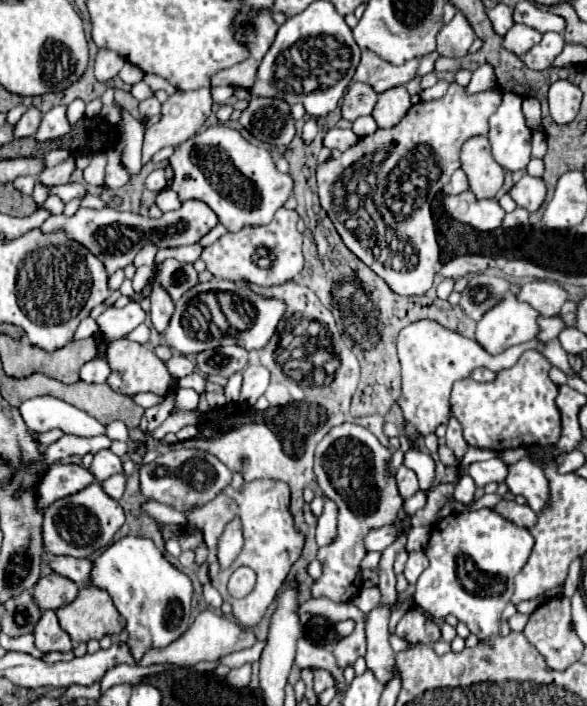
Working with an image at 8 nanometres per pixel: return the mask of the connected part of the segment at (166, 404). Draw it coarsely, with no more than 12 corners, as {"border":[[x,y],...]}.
{"border":[[174,396],[148,408],[140,420],[140,428],[150,434],[168,418],[174,408]]}

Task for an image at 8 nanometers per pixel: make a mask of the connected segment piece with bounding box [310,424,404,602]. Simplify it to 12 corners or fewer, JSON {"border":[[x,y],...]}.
{"border":[[360,424],[334,426],[314,472],[338,504],[312,598],[352,600],[362,538],[402,506],[390,450]]}

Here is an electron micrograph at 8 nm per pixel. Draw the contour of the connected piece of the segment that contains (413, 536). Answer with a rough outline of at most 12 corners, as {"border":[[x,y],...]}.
{"border":[[422,526],[408,532],[406,552],[420,550],[430,538]]}

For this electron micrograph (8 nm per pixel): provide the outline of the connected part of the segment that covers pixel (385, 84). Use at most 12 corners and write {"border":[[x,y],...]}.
{"border":[[362,50],[354,80],[380,94],[416,78],[420,58],[402,66]]}

